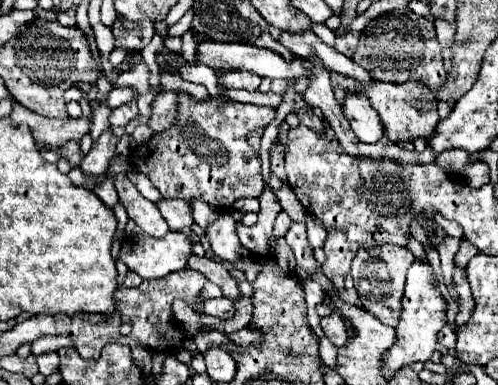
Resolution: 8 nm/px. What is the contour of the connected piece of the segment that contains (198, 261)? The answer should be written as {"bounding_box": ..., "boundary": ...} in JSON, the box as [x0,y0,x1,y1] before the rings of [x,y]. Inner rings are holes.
{"bounding_box":[188,255,242,299],"boundary":[[[192,255],[188,259],[188,267],[196,269],[196,271],[202,271],[206,275],[208,281],[216,283],[222,287],[224,295],[232,297],[232,299],[240,299],[242,293],[238,289],[238,281],[228,273],[228,269],[214,257],[208,257],[208,255]]]}

